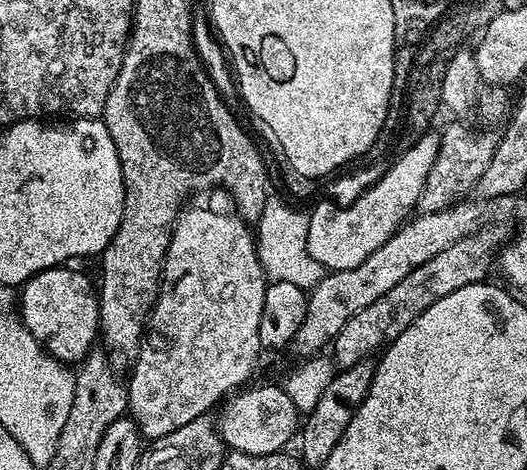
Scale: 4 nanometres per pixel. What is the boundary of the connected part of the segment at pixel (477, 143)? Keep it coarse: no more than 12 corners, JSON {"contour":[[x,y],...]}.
{"contour":[[469,124],[440,131],[416,204],[422,214],[472,195],[499,137]]}

